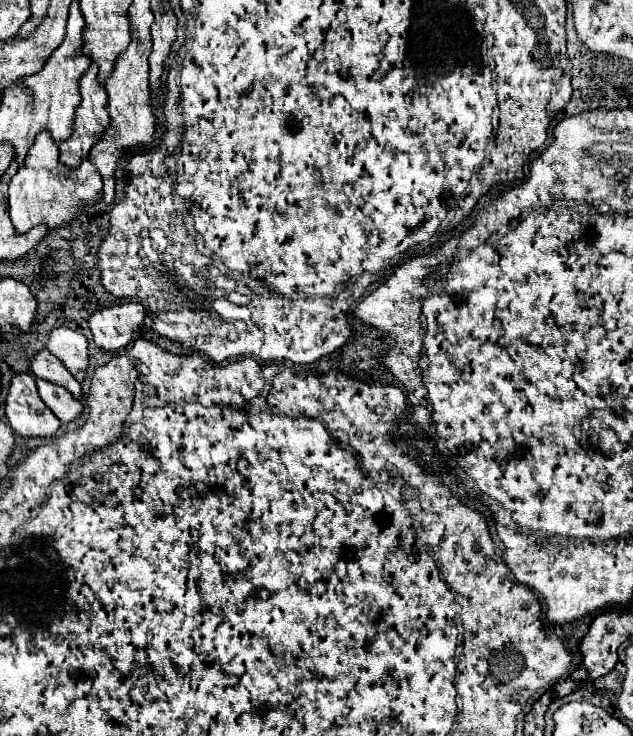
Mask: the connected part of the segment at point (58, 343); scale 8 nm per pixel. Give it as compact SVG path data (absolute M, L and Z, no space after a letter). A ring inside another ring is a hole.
M57 327L49 333L47 349L59 361L63 361L63 365L71 371L71 375L77 381L85 379L89 357L87 357L87 339L81 333L69 327Z

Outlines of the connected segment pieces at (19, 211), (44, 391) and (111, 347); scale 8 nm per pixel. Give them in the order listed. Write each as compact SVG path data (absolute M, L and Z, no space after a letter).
M39 133L19 171L9 181L9 213L15 229L27 233L39 223L47 223L49 229L69 223L81 207L93 205L101 193L103 183L95 165L87 159L81 161L77 169L67 169L59 163L59 149L51 141L51 133Z
M35 379L35 381L37 381L39 397L57 415L57 419L61 423L69 423L81 415L83 405L67 389L63 389L61 385L55 385L51 381L45 381L45 379Z
M129 301L123 305L95 311L89 317L89 329L93 333L93 341L97 347L105 351L117 351L129 343L137 327L143 327L143 319L143 305Z

